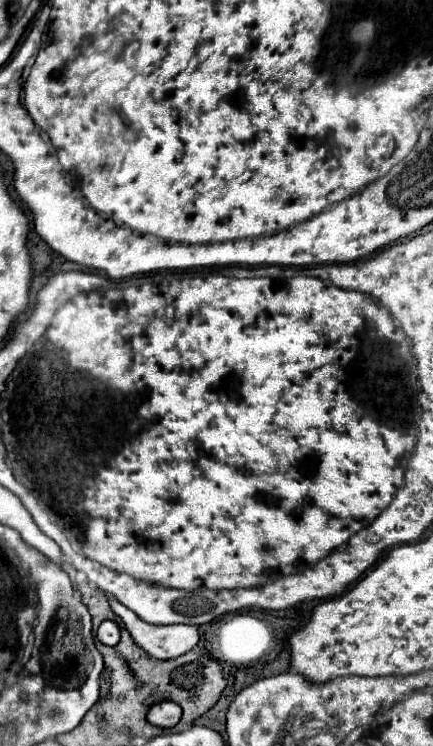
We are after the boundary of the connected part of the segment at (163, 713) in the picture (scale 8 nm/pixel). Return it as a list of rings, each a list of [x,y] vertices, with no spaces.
[[[169,701],[155,703],[147,713],[147,721],[151,725],[165,727],[165,729],[175,727],[181,721],[181,707],[177,707],[177,703],[169,703]]]

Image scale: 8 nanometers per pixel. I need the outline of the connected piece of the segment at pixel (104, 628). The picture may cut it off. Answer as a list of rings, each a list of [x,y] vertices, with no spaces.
[[[103,621],[97,629],[97,639],[107,645],[107,647],[115,647],[119,643],[119,627],[113,621]]]

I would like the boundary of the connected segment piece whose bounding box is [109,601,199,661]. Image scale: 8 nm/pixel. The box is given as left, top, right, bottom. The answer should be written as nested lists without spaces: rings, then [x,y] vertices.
[[[109,601],[109,603],[111,603],[113,613],[123,621],[127,631],[131,633],[131,639],[153,659],[161,659],[161,661],[175,659],[175,657],[191,651],[199,641],[199,629],[193,625],[151,625],[151,623],[137,619],[137,615],[133,615],[133,611],[129,611],[127,607],[121,607],[117,601]]]

